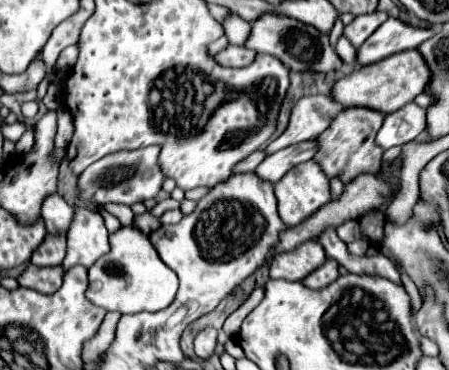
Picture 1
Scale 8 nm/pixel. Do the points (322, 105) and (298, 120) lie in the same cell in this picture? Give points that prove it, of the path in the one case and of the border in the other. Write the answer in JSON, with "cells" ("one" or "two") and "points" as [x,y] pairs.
{"cells":"one","points":[[307,105]]}

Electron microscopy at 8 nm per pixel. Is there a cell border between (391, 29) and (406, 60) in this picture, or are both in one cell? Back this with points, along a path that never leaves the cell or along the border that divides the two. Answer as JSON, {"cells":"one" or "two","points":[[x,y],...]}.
{"cells":"two","points":[[357,66],[376,63],[381,61],[381,59],[386,59],[389,55],[394,55],[401,51],[417,50]]}

